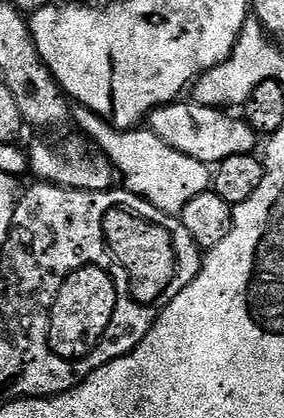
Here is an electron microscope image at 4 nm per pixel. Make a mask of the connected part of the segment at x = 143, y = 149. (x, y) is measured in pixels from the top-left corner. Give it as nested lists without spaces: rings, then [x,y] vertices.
[[[71,103],[70,120],[82,133],[96,145],[97,151],[109,158],[117,175],[124,183],[125,191],[136,194],[141,200],[146,200],[161,212],[181,214],[184,206],[196,198],[196,194],[207,191],[212,184],[212,172],[207,165],[196,158],[188,158],[188,154],[180,154],[180,150],[172,150],[157,134],[149,130],[131,130],[121,132],[107,124],[88,106]]]

